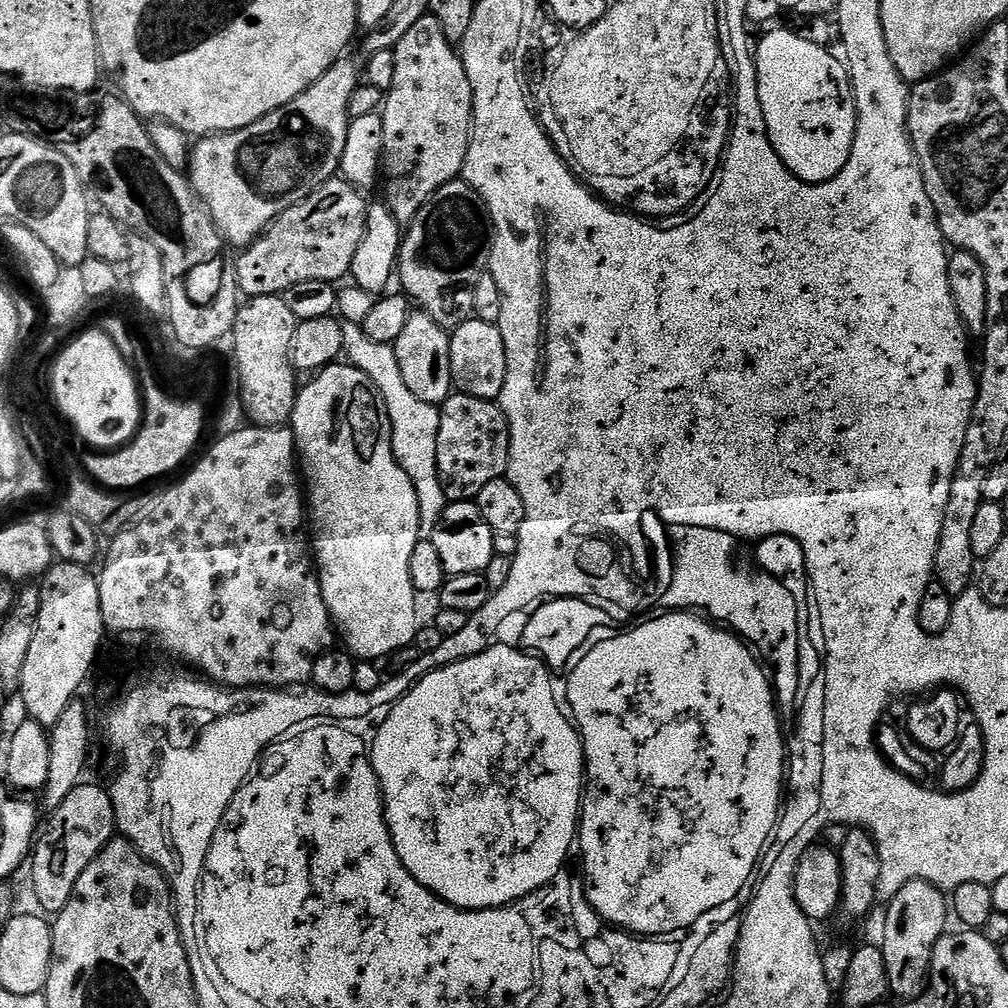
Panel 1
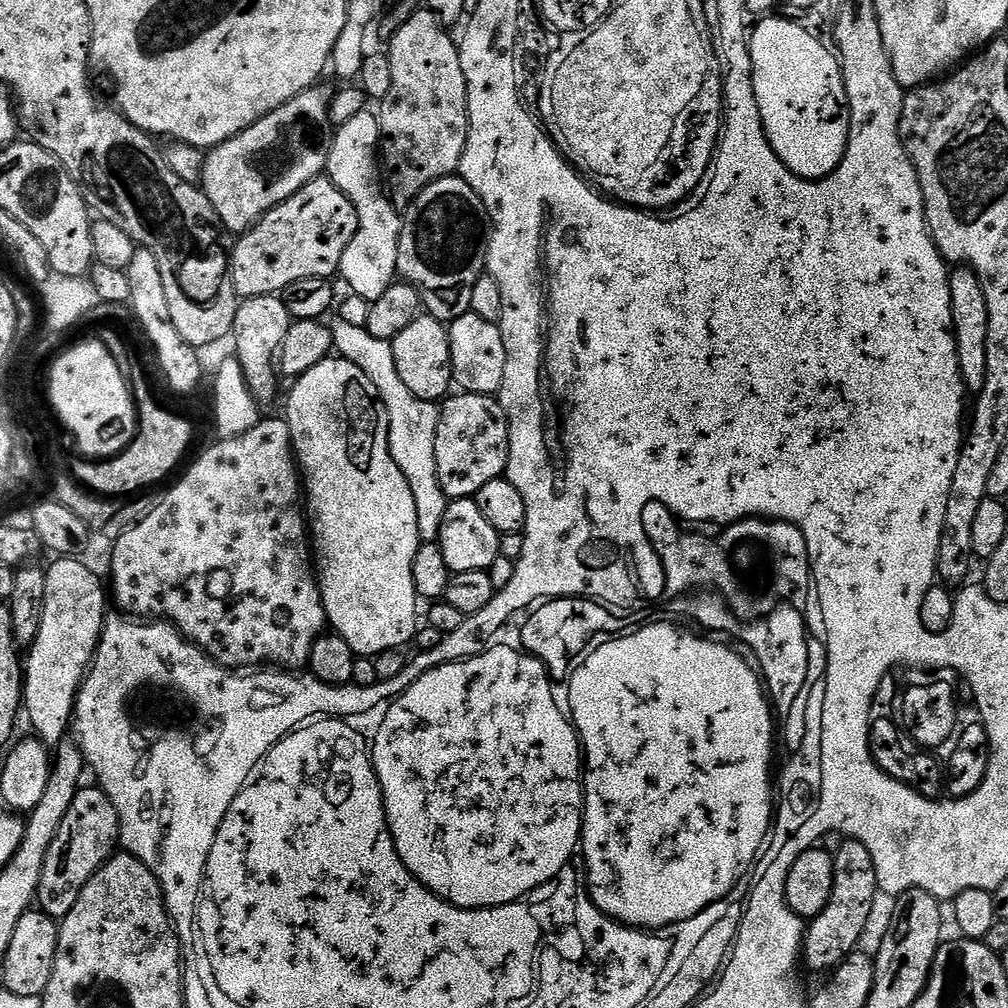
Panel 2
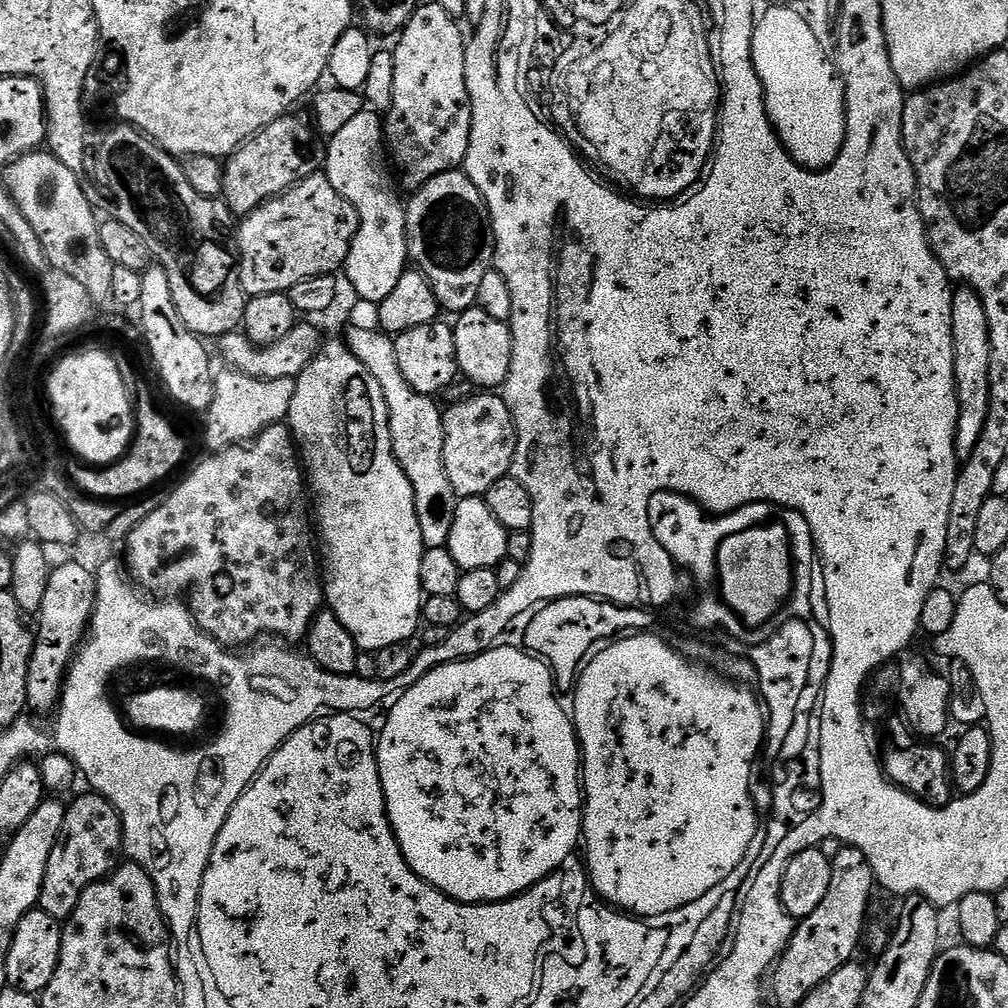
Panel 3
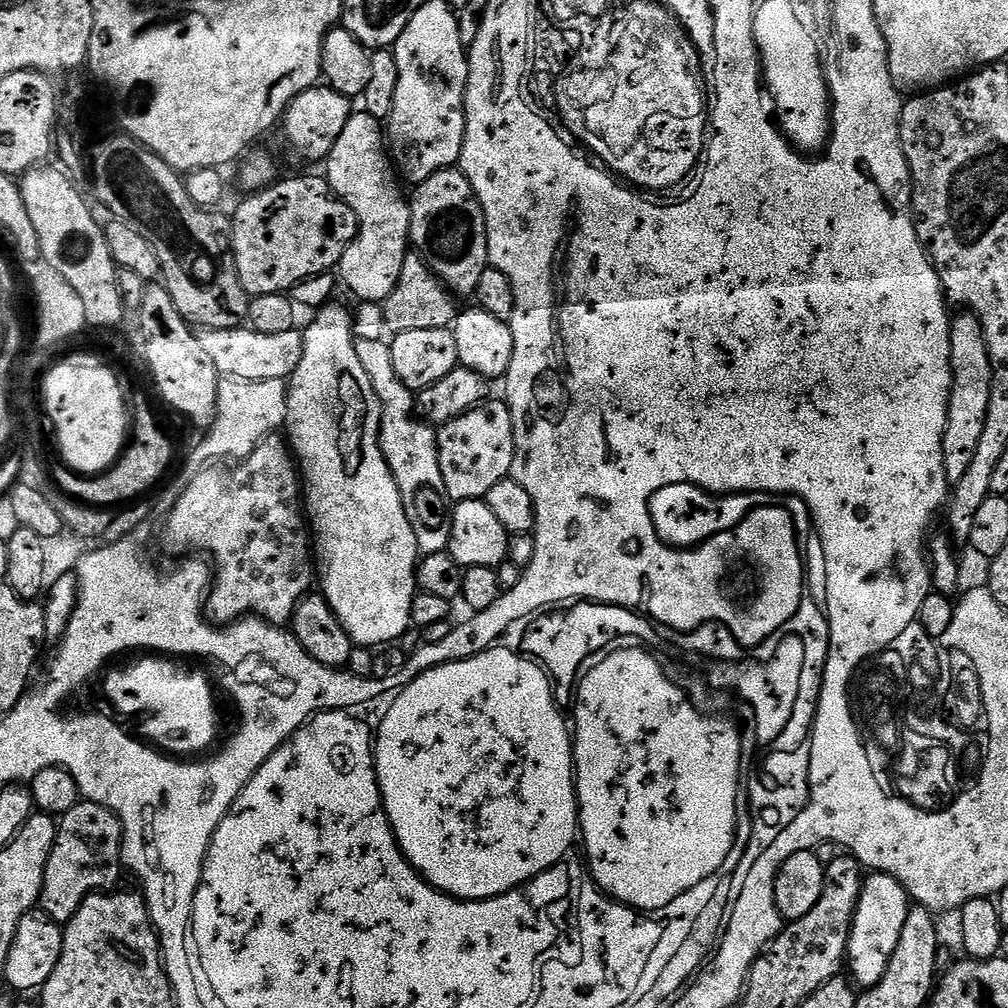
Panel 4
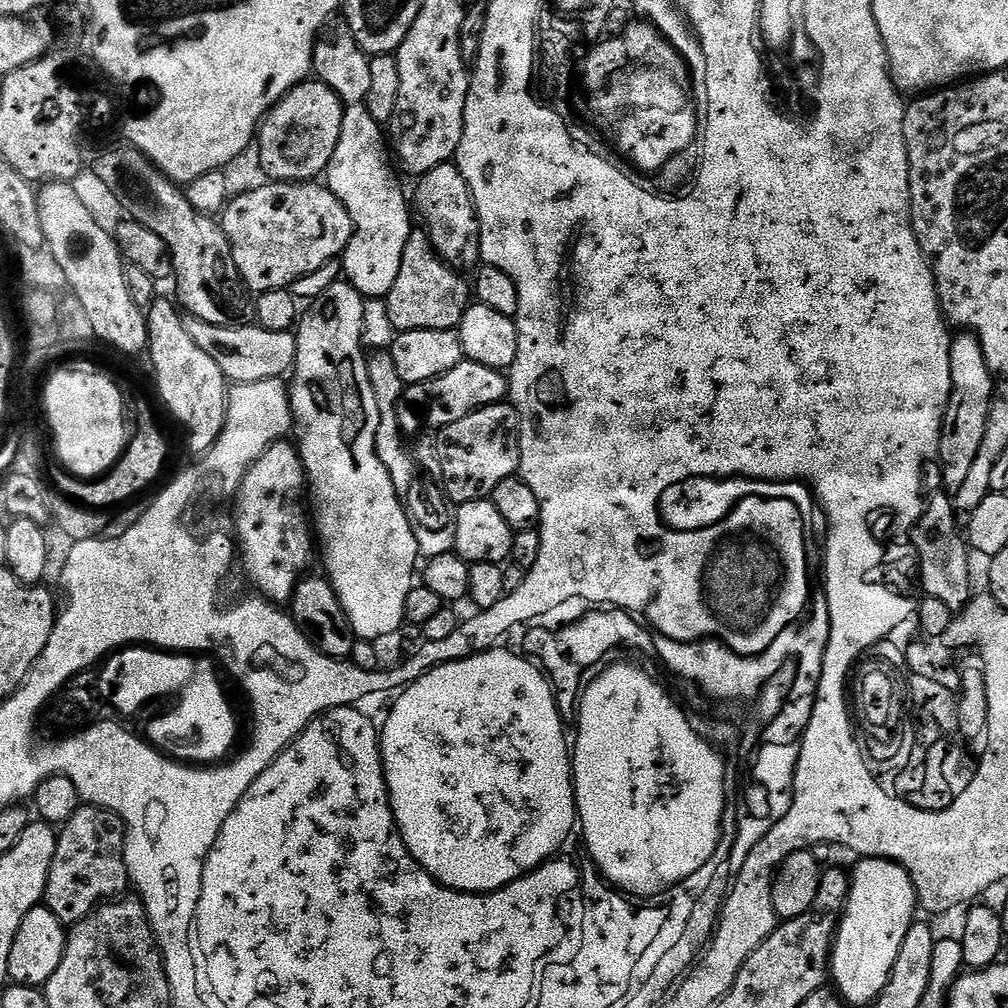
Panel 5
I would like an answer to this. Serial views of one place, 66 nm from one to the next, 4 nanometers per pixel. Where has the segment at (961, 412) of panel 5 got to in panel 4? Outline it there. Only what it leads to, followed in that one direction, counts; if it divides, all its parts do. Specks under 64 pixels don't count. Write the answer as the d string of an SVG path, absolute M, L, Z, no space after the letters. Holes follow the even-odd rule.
M961 311L961 316L951 317L950 366L952 367L952 393L948 403L948 425L942 438L942 458L949 485L956 484L966 474L978 442L982 438L982 426L990 410L992 393L992 363L984 337L984 327L973 312Z

